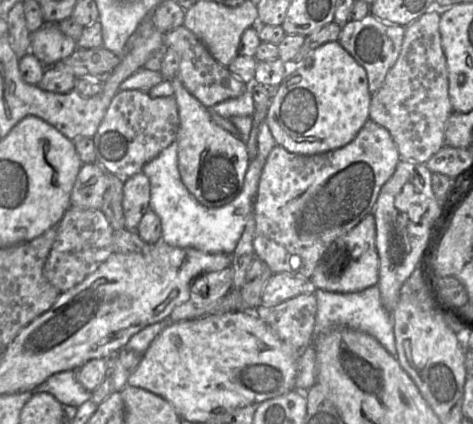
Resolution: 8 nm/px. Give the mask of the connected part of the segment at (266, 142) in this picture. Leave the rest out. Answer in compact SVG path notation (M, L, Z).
M266 121L259 123L256 157L250 160L243 189L229 204L219 208L208 208L199 203L188 191L181 180L178 169L177 139L165 148L157 157L143 167L144 174L150 181L150 210L161 220L161 240L170 246L195 248L207 253L231 255L245 229L247 220L253 214L259 181L271 150L277 145Z

